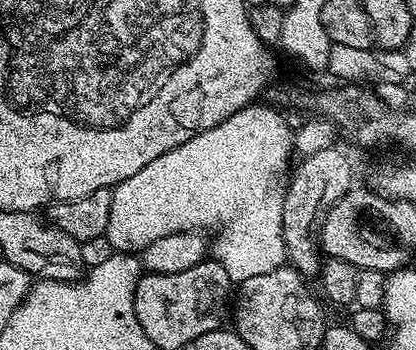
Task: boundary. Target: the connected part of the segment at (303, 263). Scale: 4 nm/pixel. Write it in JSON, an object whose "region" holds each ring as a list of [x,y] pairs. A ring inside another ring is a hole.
{"region":[[[340,147],[315,151],[315,155],[304,158],[300,162],[302,165],[293,173],[293,178],[289,181],[289,186],[284,186],[281,198],[281,234],[285,240],[285,255],[288,264],[297,269],[306,279],[316,278],[321,272],[321,262],[323,254],[321,252],[321,228],[335,203],[343,199],[343,195],[349,192],[353,181],[353,165],[349,162],[349,157]]]}

